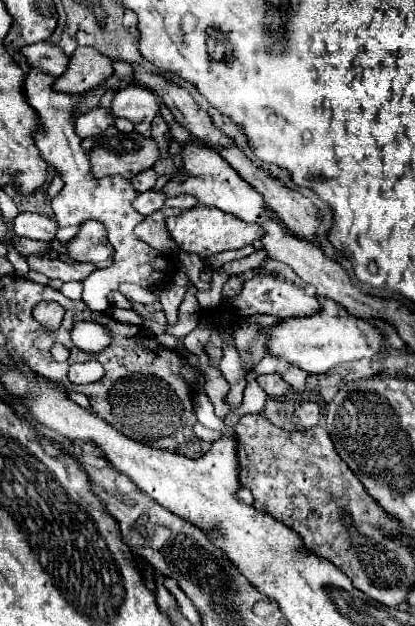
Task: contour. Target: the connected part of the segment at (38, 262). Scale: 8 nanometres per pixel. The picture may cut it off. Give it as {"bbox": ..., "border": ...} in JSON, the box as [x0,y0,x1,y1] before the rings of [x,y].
{"bbox":[27,255,95,281],"border":[[[39,255],[27,257],[27,263],[31,269],[41,271],[49,279],[61,279],[61,281],[85,281],[85,277],[89,277],[95,271],[95,265],[89,263],[63,263]]]}

